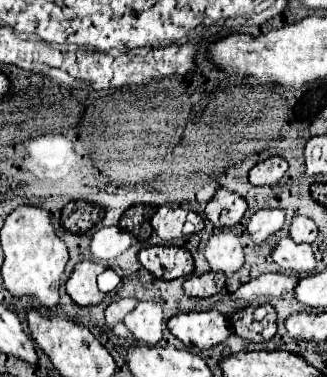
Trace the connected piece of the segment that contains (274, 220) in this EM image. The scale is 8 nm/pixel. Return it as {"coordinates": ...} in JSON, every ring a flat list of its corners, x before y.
{"coordinates":[[260,209,254,213,248,221,248,233,252,237,252,243,256,247,264,245,264,241,270,239,276,231,280,231,284,225,284,211,280,209]]}

